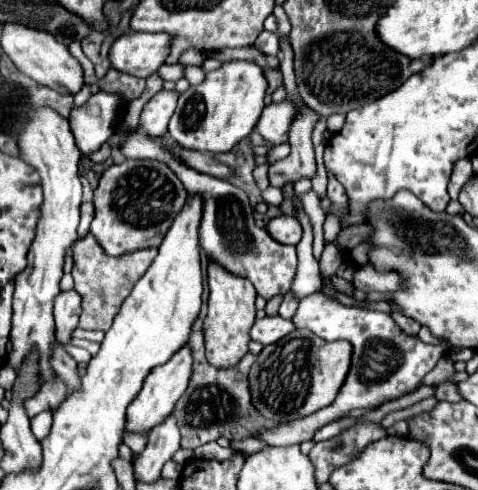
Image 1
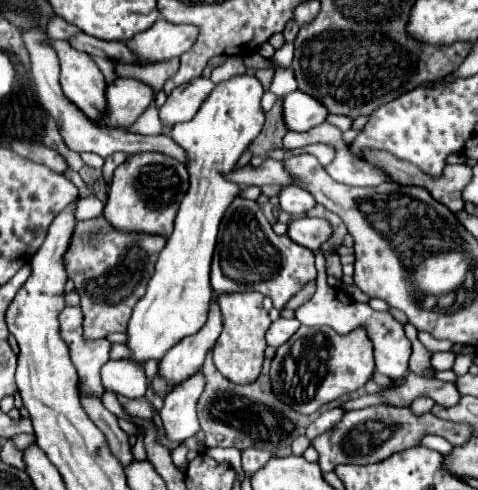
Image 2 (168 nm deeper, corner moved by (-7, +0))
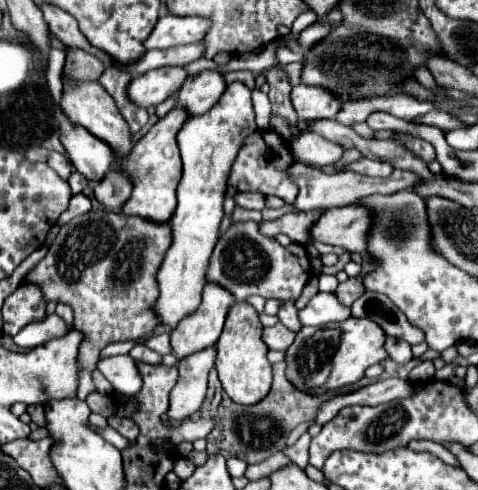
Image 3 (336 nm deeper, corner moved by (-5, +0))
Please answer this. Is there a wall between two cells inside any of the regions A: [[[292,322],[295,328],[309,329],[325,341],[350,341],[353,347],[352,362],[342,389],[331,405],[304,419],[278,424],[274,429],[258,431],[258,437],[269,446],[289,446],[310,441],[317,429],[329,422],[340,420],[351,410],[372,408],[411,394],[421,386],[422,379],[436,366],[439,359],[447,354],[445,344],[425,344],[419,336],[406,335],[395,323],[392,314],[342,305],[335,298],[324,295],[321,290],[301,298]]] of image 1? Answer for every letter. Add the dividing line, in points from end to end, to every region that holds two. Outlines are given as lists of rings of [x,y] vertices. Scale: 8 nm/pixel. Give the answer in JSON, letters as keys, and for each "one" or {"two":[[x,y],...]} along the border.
{"A":"one"}

